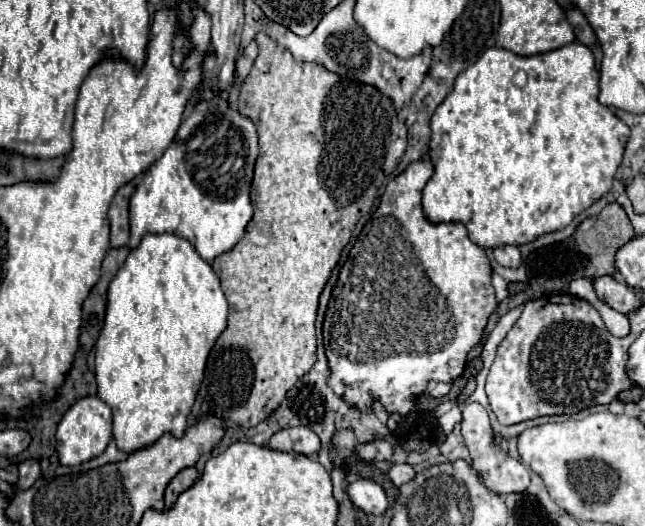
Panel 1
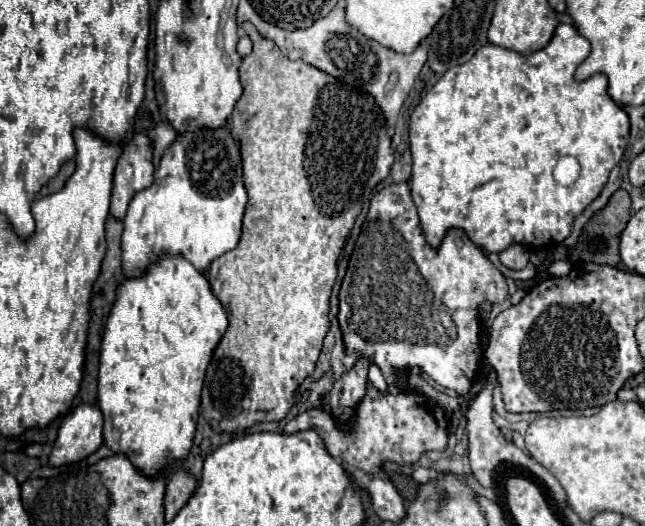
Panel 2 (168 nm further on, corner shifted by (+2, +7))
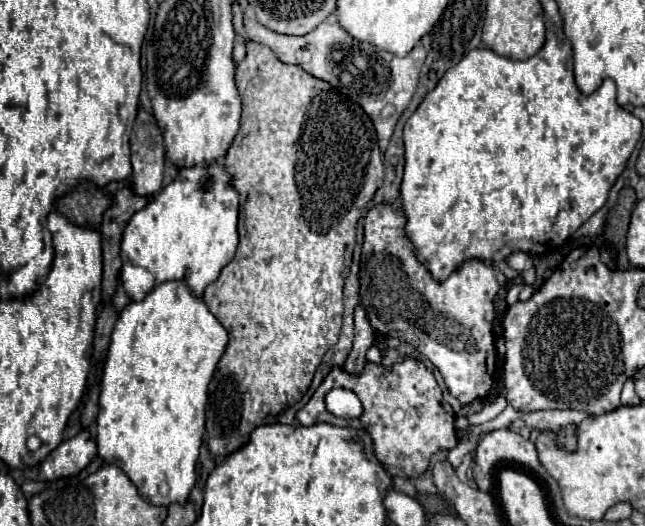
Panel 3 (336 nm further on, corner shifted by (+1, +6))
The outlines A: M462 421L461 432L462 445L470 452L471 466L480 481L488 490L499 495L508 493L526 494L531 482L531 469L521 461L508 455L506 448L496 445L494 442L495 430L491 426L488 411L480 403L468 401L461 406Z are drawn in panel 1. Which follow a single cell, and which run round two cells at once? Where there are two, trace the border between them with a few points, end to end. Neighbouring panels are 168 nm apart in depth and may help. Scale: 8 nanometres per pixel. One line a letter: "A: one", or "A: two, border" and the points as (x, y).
A: one

